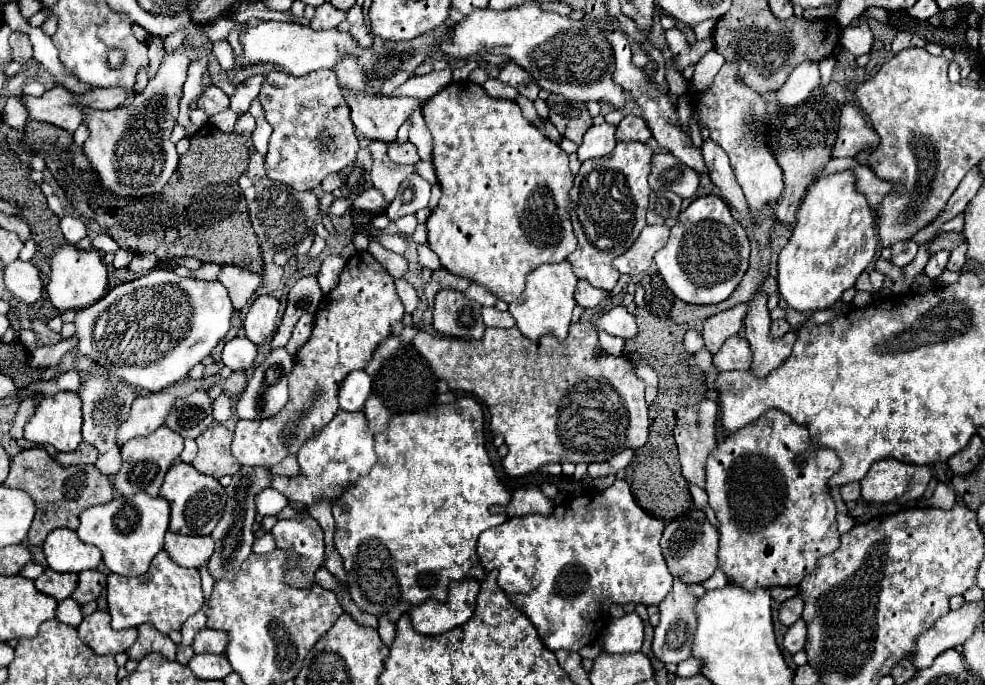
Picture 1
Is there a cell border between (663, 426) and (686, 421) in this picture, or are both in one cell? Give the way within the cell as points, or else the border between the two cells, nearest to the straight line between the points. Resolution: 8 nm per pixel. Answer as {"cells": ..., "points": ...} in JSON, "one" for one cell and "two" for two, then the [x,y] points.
{"cells":"two","points":[[690,484],[682,473],[678,457],[678,446],[674,437],[674,427],[677,423],[678,411],[682,407],[695,405],[706,399]]}

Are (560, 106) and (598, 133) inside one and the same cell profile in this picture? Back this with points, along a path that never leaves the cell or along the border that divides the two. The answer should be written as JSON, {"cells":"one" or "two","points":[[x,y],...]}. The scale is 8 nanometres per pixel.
{"cells":"two","points":[[578,145],[582,144],[585,132],[587,132],[587,130],[593,124]]}

